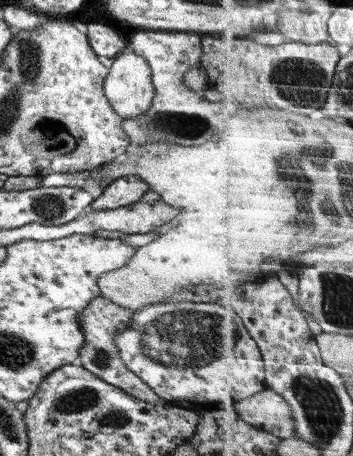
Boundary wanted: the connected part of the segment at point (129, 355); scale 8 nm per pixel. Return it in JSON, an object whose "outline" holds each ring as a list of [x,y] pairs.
{"outline":[[[208,295],[202,303],[187,301],[146,305],[132,312],[127,328],[115,334],[114,344],[124,366],[171,406],[195,412],[235,407],[267,388],[266,361],[258,341],[241,321],[237,310],[225,309],[223,313],[223,307],[215,303]]]}

